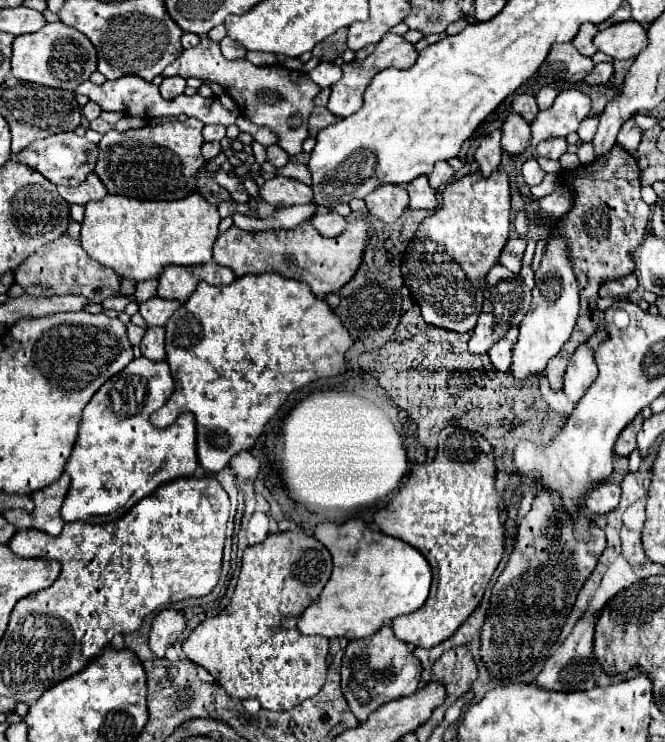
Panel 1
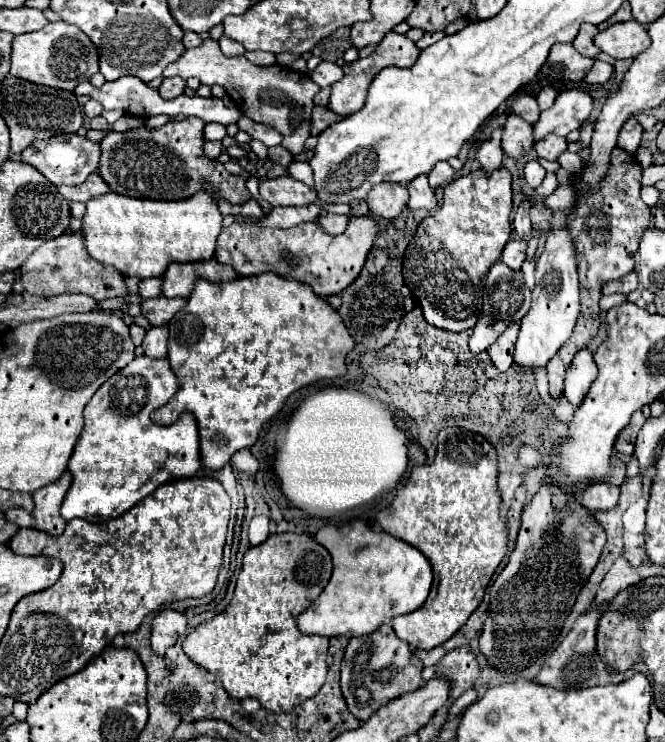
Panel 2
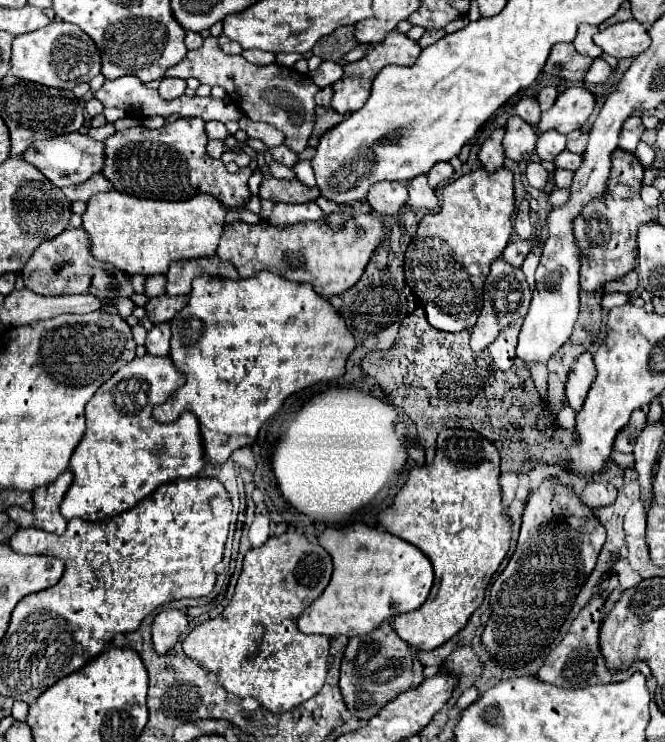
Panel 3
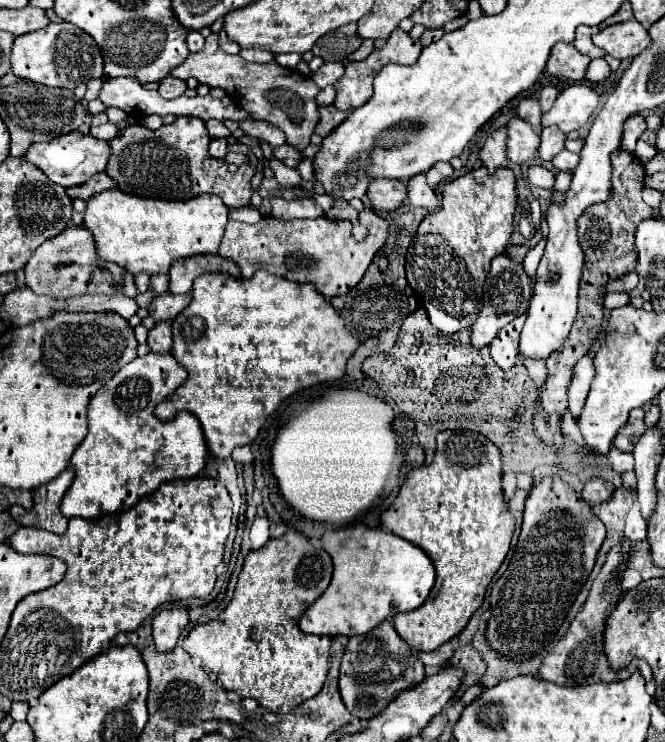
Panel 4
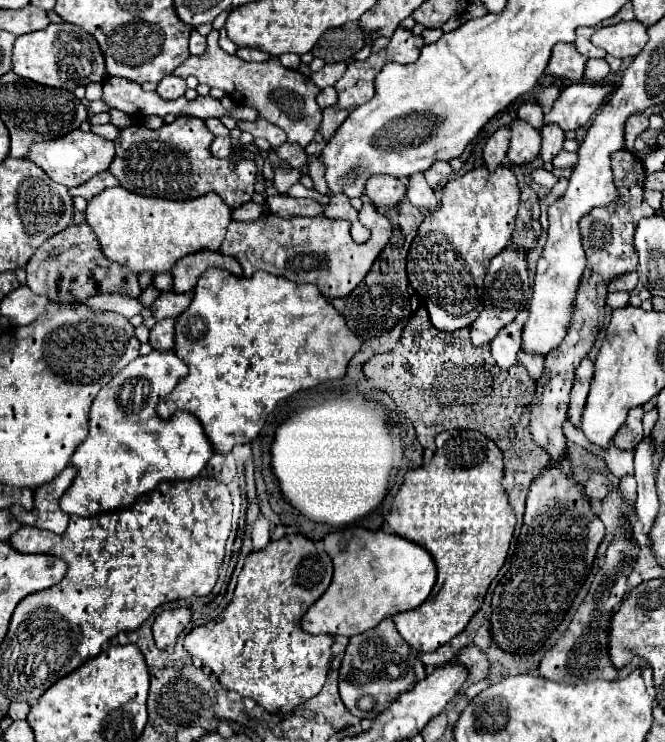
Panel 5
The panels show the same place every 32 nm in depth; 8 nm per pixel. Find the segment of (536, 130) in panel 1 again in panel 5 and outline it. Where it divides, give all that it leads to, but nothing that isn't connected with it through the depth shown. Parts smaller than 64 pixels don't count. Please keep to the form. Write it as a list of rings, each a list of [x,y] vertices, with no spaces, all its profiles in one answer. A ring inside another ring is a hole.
[[[578,82],[568,86],[554,108],[544,116],[546,124],[558,124],[562,130],[578,130],[586,126],[592,114],[604,106],[606,96],[616,88],[612,82]]]

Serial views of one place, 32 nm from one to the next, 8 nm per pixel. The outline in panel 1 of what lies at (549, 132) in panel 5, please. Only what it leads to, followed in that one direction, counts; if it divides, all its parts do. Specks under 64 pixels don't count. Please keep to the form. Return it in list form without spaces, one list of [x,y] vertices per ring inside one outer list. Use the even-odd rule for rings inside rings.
[[[550,138],[546,142],[540,142],[536,146],[536,156],[544,156],[550,160],[558,160],[566,152],[566,140],[564,138]]]

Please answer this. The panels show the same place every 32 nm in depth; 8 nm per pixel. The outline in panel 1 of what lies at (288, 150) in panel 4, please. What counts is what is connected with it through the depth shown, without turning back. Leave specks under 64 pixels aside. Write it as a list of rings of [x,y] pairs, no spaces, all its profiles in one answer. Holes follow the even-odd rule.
[[[270,146],[270,148],[268,148],[268,160],[270,160],[274,166],[282,168],[282,166],[288,164],[290,156],[288,156],[280,146]]]

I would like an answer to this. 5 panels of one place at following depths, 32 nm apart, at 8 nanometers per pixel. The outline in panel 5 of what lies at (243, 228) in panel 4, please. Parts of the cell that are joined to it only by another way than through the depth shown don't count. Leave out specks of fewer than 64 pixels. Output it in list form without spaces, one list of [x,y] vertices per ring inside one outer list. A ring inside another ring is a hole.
[[[362,204],[358,218],[366,228],[372,230],[370,240],[364,244],[352,240],[350,220],[334,220],[324,214],[318,214],[314,218],[280,218],[274,214],[262,214],[254,222],[234,220],[228,226],[228,234],[222,242],[220,252],[238,258],[246,278],[250,278],[258,270],[264,270],[298,284],[316,284],[328,300],[344,298],[364,280],[378,254],[390,244],[392,236],[392,222],[382,216],[374,204]]]

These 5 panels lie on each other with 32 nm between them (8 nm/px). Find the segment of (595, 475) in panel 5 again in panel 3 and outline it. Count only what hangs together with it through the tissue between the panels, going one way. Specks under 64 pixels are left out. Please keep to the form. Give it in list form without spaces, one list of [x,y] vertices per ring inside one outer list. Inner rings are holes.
[[[590,480],[580,496],[580,500],[588,506],[588,508],[600,508],[600,506],[608,506],[616,500],[616,488],[606,484],[604,480]]]

